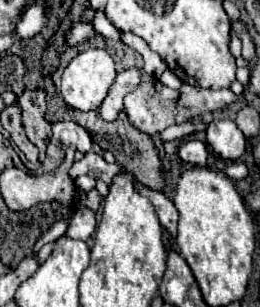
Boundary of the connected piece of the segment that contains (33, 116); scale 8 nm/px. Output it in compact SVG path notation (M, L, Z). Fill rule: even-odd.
M32 89L24 91L16 103L20 105L21 119L26 136L39 149L39 161L42 162L46 157L46 145L44 140L53 141L51 123L46 121L46 93L44 89ZM36 101L36 105L32 103Z

